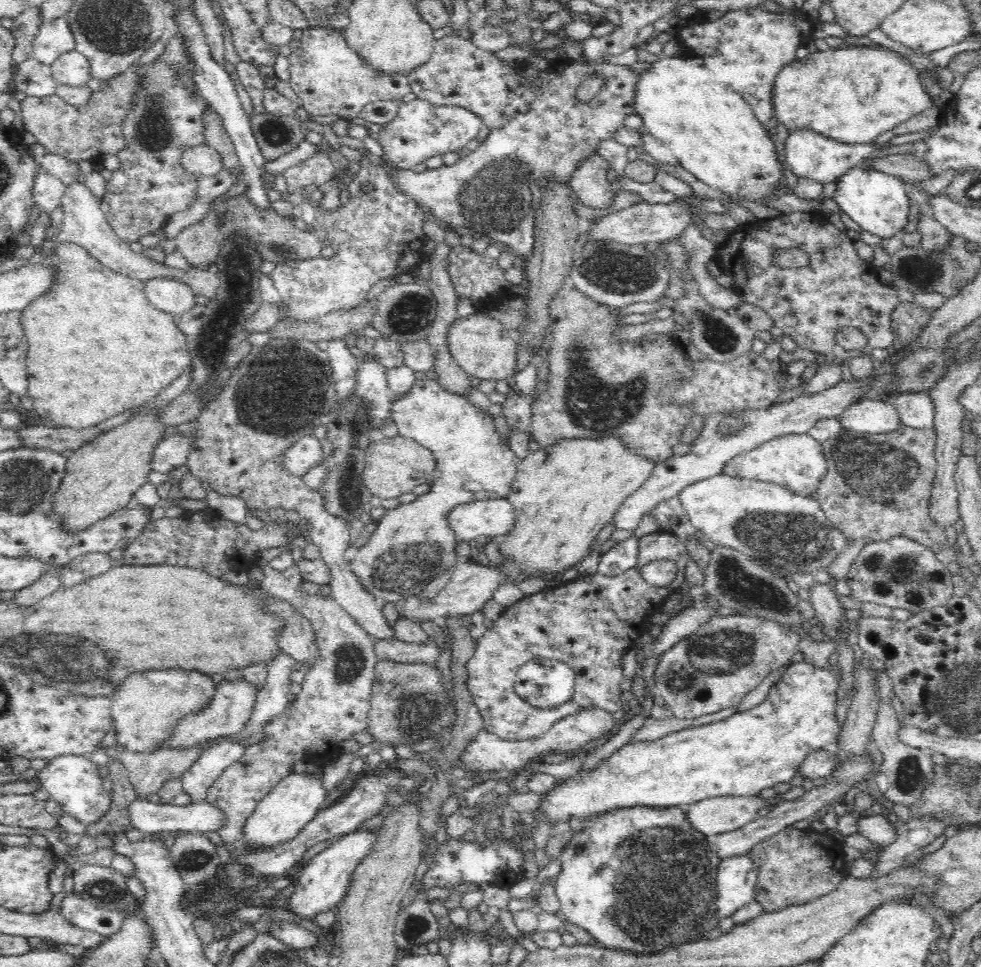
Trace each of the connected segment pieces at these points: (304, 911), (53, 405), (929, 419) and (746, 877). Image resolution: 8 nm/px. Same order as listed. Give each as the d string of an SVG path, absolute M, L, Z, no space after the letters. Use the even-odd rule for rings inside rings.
M356 829L333 840L326 849L314 855L302 869L299 880L293 885L293 893L288 900L290 914L294 918L315 922L314 918L318 914L330 910L334 912L346 897L356 863L367 853L374 839L375 829Z
M60 243L55 249L55 254L48 260L49 268L54 273L54 284L35 298L20 313L20 322L23 328L24 336L29 344L29 349L25 360L25 370L28 373L27 396L33 400L33 410L38 414L44 423L52 424L57 427L70 427L76 430L80 428L96 427L98 422L112 418L116 414L122 414L124 410L132 408L132 406L140 406L140 402L144 402L144 398L152 398L152 394L158 394L164 386L168 386L174 378L178 378L186 368L190 370L192 355L188 352L184 334L176 328L174 315L158 310L148 300L145 294L145 282L125 275L120 275L112 270L108 270L100 261L97 261L88 251L78 244Z
M898 394L891 402L905 426L916 429L935 428L935 406L929 394Z
M749 854L721 859L716 879L718 920L730 918L755 900L756 881L757 870Z

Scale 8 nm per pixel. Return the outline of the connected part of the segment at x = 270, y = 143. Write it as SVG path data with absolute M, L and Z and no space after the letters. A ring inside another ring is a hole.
M253 110L249 118L254 137L266 161L276 160L307 140L309 131L297 116L258 114Z

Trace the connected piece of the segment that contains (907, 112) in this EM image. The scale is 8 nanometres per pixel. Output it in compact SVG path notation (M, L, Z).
M850 45L814 51L776 73L771 92L772 123L780 122L788 134L809 130L844 145L869 144L932 104L943 106L943 100L931 100L925 94L917 74L906 58L885 47Z

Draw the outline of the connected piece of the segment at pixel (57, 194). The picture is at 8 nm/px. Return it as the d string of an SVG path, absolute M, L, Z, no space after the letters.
M40 169L36 172L33 186L33 200L41 212L54 212L60 210L62 198L67 187L62 180L54 174Z

